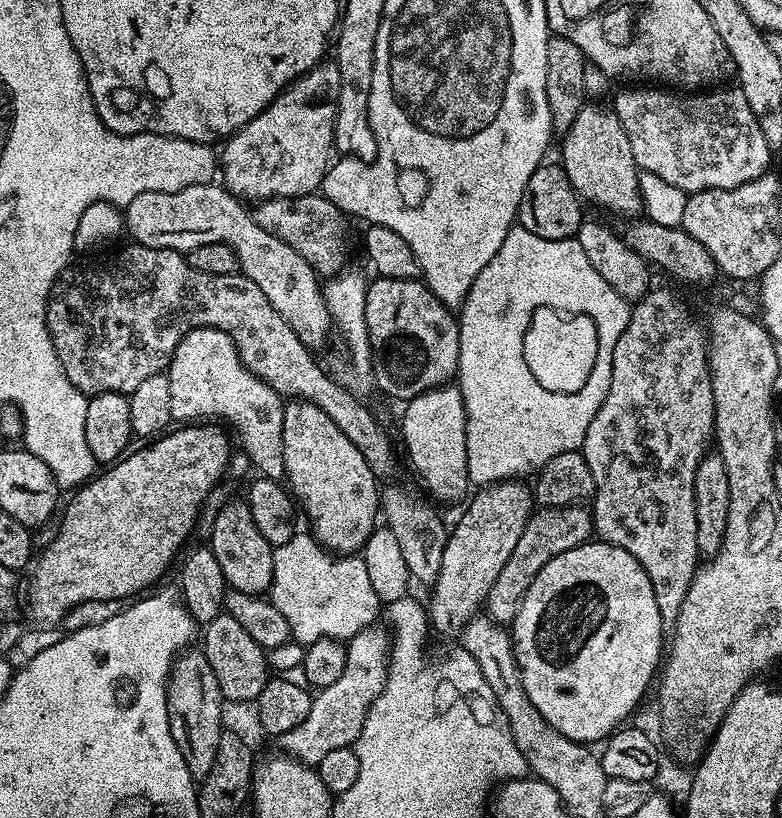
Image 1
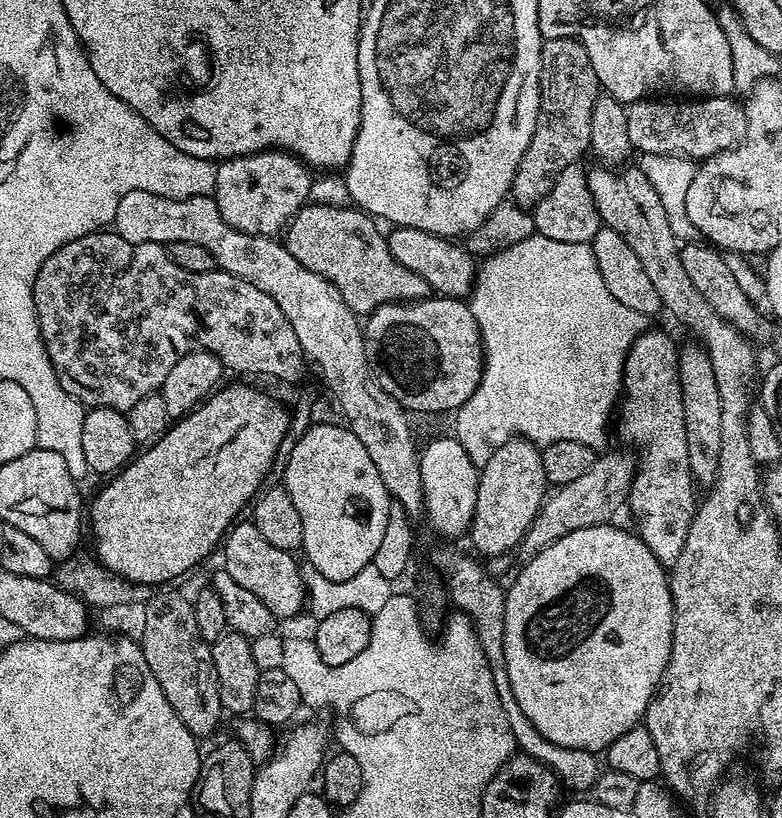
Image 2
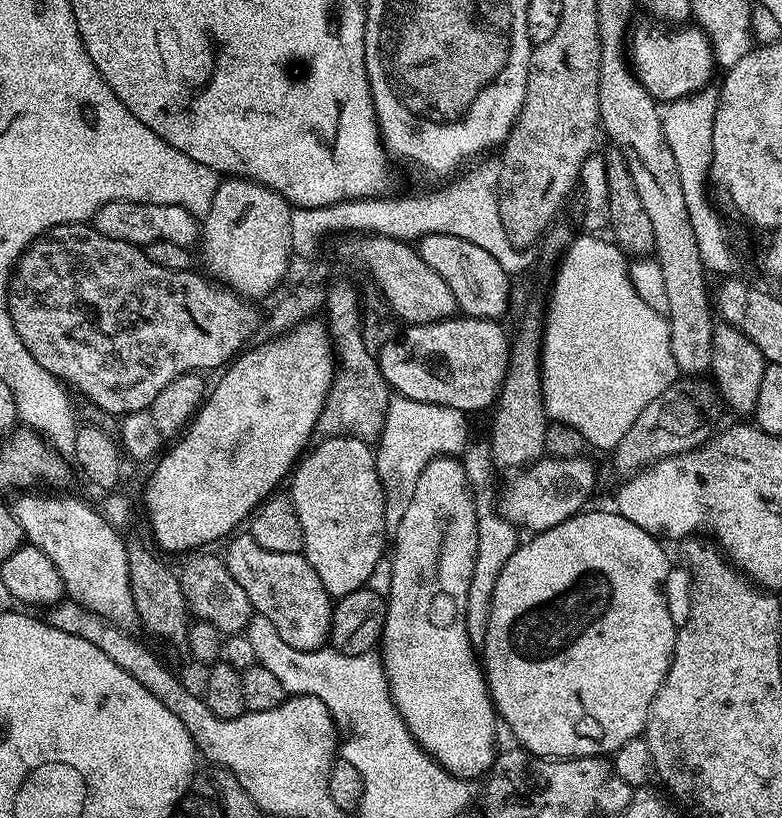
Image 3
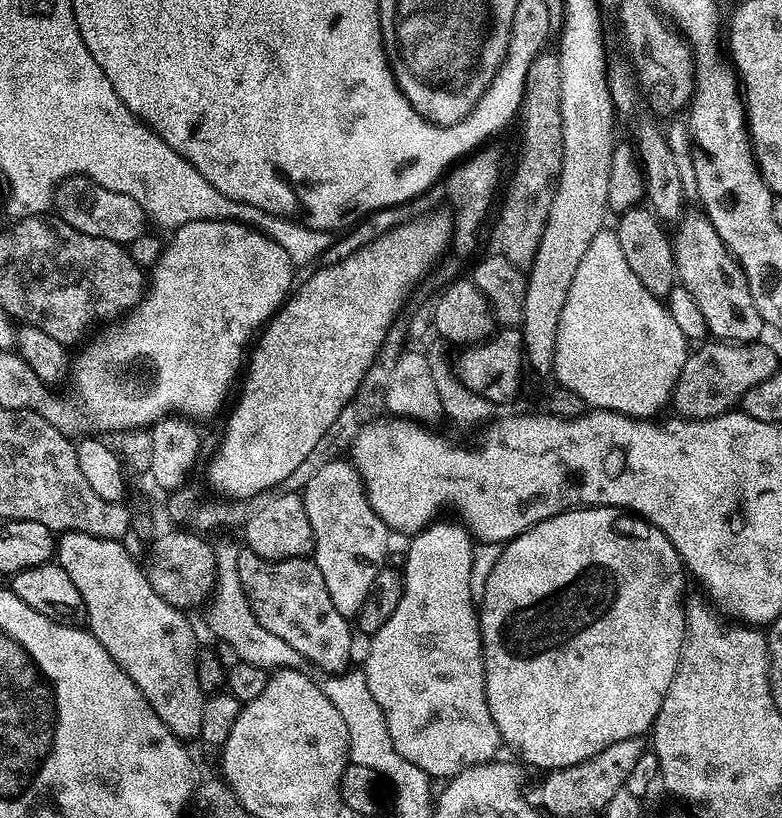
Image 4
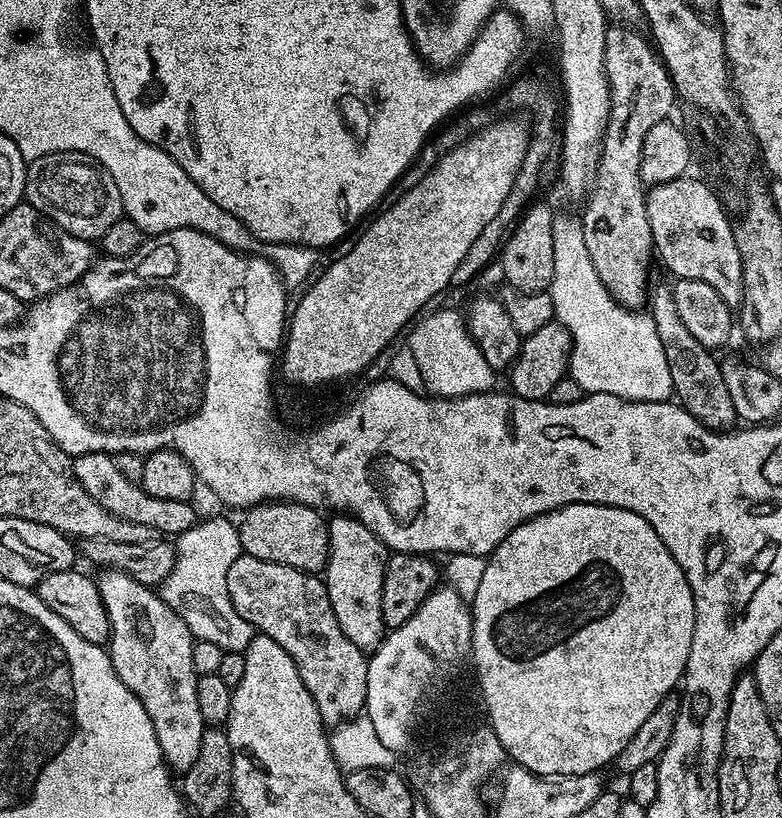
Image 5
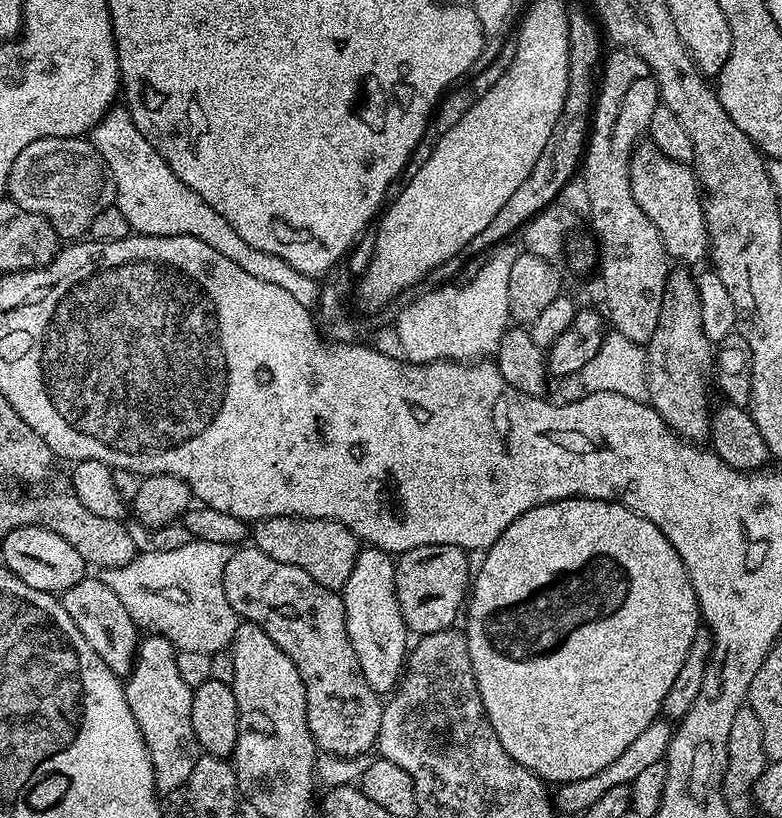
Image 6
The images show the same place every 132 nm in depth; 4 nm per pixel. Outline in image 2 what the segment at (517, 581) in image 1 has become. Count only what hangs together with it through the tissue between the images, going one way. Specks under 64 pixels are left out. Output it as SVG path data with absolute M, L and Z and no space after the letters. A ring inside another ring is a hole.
M607 452L597 455L590 470L586 470L586 474L581 474L574 482L559 485L545 499L540 513L534 518L534 522L526 530L524 539L518 545L521 557L536 556L543 548L558 542L558 538L574 530L607 524L619 508L625 507L628 492L632 489L632 476L636 473L636 460L633 457L623 456L620 452Z

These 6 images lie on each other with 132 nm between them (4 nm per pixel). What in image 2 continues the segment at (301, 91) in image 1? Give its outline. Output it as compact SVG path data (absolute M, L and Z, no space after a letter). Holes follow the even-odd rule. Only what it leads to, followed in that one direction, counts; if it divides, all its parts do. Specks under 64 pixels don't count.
M269 150L249 156L234 156L216 164L214 199L222 218L226 218L234 230L276 238L288 227L294 214L309 203L313 179L309 165L291 152Z

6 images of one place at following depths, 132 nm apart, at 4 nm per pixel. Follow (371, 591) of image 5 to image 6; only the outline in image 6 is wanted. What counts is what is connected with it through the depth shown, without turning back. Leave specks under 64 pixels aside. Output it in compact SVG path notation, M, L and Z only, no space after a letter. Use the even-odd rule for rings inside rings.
M361 547L356 555L354 570L350 570L350 578L346 578L344 583L342 599L346 614L346 634L350 638L350 646L354 646L354 654L358 654L358 666L362 666L366 683L370 685L370 690L378 694L391 693L400 683L410 651L410 633L396 597L396 565L393 557L381 548Z

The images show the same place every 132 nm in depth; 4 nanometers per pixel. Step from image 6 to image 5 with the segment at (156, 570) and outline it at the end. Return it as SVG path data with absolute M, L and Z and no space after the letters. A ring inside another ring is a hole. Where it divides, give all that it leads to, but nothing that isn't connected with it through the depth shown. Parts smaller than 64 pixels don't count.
M220 516L213 520L201 519L195 528L175 537L174 547L176 561L168 577L159 585L160 597L182 622L186 622L196 640L218 642L225 652L244 652L251 645L254 629L238 610L234 610L226 590L230 562L242 555L239 527Z

